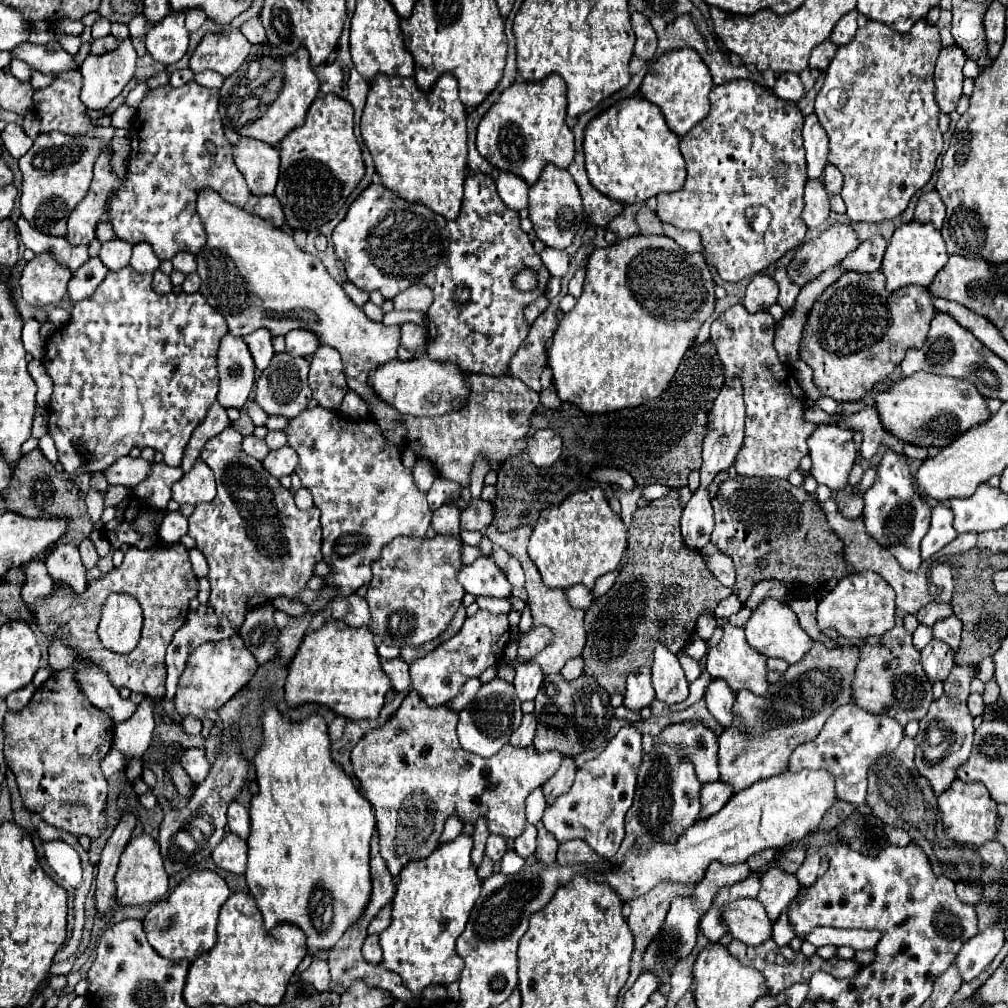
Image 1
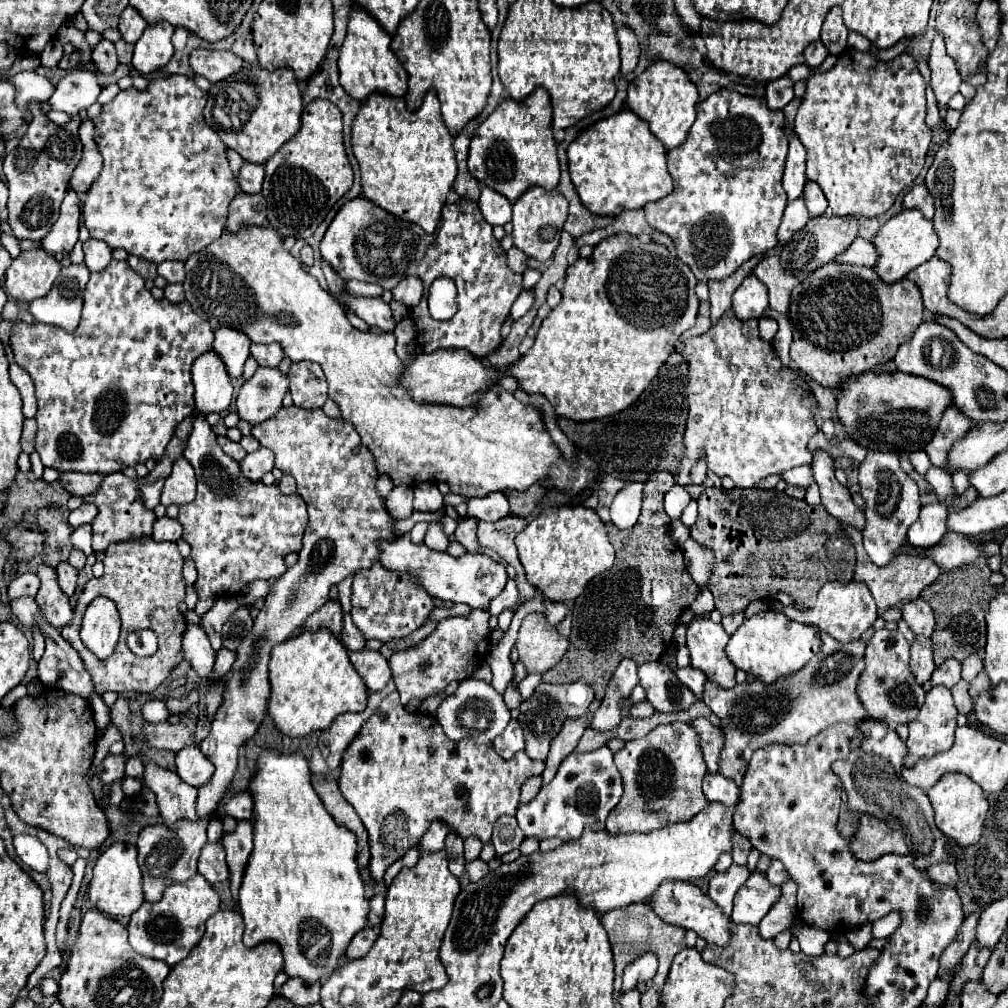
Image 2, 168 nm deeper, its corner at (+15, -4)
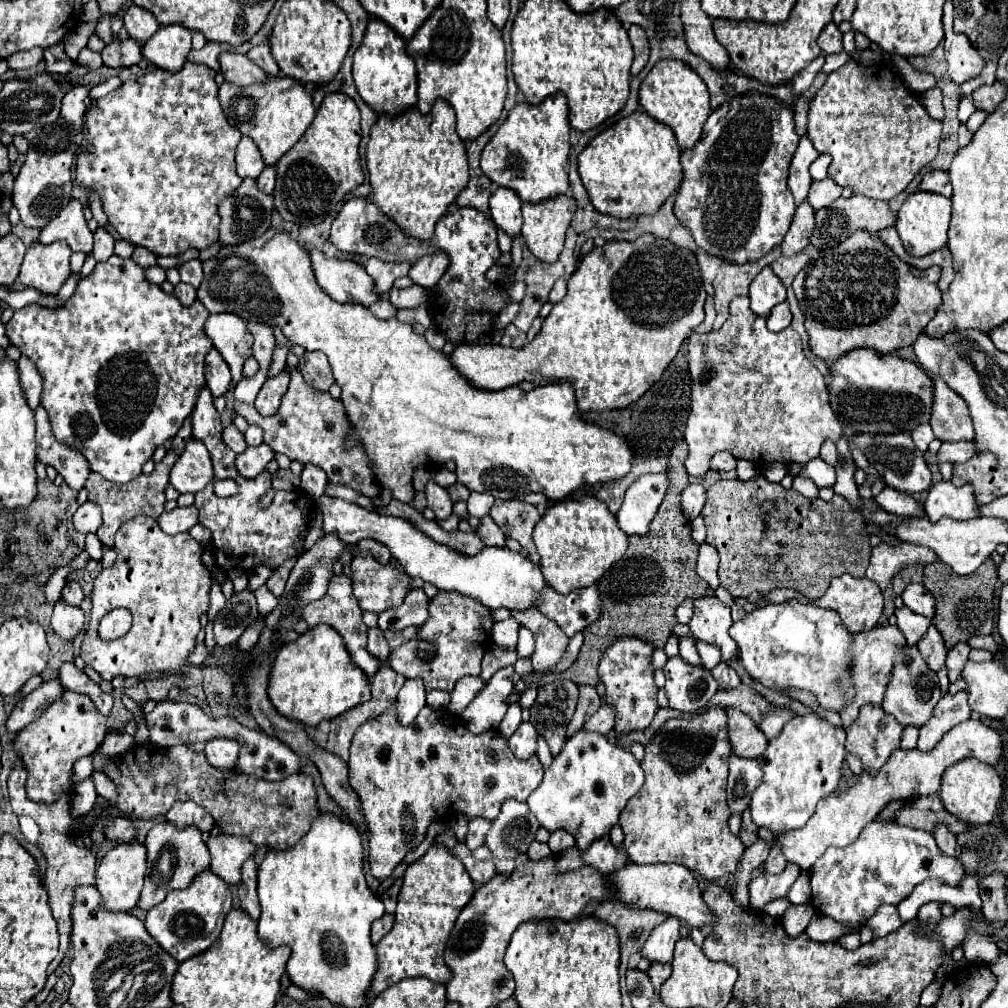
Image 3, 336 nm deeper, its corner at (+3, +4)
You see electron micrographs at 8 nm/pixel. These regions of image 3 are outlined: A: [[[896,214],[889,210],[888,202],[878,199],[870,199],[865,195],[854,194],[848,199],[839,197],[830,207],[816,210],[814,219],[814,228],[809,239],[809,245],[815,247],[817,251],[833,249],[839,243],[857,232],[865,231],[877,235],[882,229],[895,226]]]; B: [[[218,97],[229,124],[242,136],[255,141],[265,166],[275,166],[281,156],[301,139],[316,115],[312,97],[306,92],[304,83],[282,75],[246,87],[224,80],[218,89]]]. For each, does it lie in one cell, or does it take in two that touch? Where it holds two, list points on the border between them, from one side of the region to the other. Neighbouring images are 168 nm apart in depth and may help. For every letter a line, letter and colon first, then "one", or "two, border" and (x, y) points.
A: one
B: one

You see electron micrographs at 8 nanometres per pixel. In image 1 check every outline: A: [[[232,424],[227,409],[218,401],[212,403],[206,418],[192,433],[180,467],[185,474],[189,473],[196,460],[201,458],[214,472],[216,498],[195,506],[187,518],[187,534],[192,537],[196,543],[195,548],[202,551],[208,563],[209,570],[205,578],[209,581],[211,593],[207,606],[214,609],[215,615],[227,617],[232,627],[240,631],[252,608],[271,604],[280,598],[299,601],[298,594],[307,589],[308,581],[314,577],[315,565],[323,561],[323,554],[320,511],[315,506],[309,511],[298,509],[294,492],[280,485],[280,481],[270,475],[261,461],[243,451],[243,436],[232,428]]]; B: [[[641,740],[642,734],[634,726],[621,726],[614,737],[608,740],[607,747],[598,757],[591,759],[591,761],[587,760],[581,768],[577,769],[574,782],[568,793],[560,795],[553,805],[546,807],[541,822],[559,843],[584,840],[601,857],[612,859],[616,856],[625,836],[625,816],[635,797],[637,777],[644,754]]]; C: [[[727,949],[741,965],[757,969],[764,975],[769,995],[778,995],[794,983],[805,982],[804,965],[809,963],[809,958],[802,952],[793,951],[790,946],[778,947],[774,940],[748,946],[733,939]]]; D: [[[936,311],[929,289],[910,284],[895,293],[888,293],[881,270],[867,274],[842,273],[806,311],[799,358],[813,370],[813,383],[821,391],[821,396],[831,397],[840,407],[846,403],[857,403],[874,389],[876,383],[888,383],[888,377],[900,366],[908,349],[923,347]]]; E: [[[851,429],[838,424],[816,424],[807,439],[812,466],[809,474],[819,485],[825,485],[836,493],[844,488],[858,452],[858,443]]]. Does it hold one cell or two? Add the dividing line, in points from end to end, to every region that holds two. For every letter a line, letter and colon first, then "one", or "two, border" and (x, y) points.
A: two, border (231, 426), (228, 426), (218, 435), (214, 436), (201, 449), (201, 457)
B: one
C: one
D: one
E: one

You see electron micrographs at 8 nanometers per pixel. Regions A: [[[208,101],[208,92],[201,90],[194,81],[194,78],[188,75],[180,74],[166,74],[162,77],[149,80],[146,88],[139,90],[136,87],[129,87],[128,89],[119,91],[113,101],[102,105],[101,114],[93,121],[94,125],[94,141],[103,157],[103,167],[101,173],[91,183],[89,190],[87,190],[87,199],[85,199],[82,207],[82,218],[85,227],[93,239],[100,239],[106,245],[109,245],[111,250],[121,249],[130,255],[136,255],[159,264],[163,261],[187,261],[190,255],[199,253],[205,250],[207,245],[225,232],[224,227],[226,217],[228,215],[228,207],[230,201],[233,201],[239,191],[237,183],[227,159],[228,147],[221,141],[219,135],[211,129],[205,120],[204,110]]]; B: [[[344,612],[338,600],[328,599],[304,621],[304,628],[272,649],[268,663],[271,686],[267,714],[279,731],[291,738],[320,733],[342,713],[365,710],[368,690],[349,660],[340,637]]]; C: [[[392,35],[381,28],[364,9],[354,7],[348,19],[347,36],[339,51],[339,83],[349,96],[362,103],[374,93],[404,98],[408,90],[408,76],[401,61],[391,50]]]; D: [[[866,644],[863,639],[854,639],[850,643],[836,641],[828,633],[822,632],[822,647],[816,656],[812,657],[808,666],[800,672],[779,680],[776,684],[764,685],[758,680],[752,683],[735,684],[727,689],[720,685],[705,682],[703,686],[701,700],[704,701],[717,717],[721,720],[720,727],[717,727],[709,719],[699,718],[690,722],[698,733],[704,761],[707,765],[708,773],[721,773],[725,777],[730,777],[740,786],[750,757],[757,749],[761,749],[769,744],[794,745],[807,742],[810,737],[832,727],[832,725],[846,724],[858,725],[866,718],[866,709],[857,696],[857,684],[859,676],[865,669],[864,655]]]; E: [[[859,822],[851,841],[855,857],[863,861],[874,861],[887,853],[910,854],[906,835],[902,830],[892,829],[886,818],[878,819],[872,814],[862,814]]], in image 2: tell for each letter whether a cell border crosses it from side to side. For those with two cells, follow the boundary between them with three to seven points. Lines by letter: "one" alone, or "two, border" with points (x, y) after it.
A: one
B: two, border (303, 629), (315, 631), (324, 628), (339, 638)
C: one
D: two, border (719, 728), (724, 734), (724, 744), (719, 754), (718, 771)
E: one

